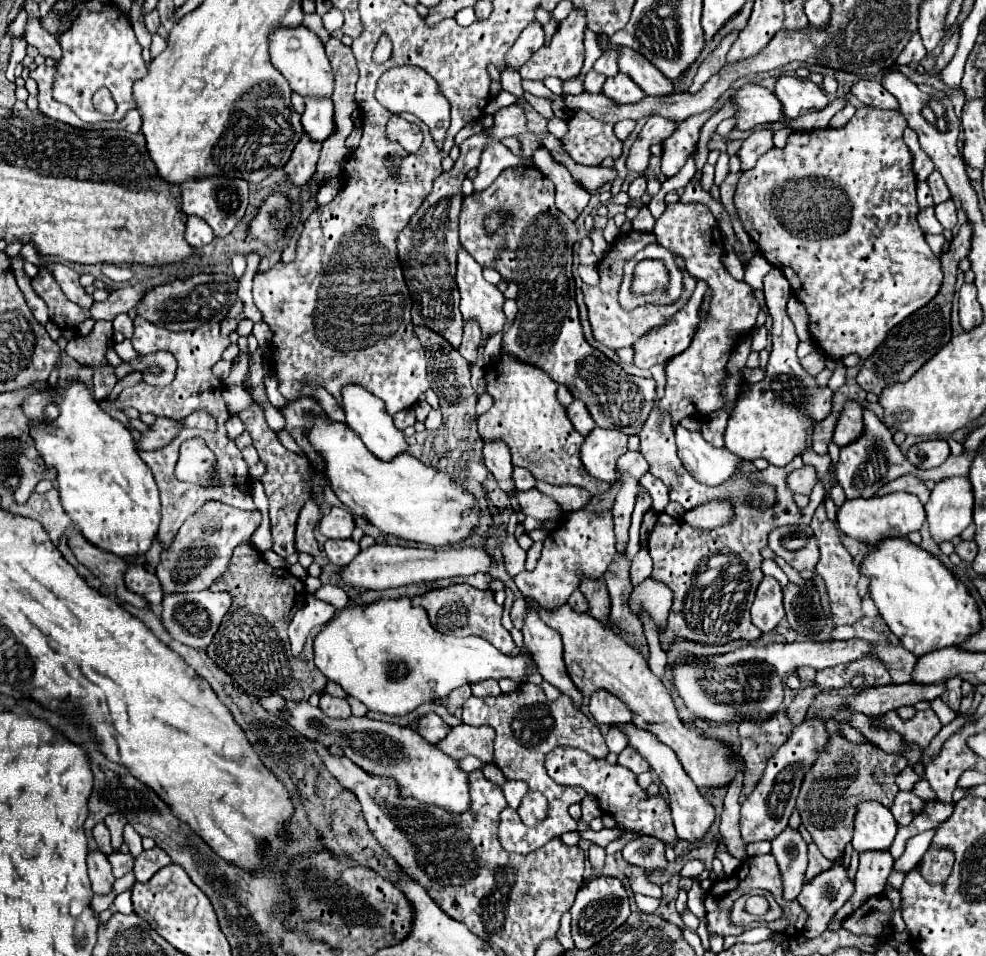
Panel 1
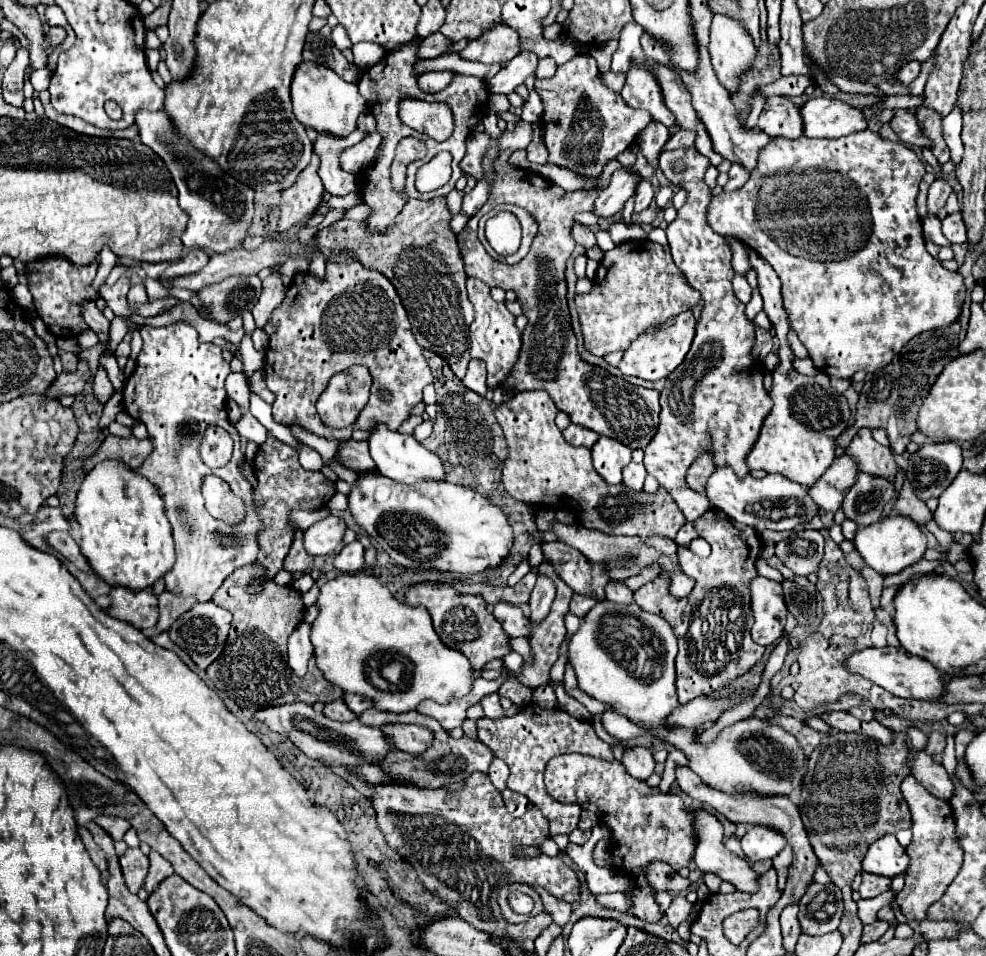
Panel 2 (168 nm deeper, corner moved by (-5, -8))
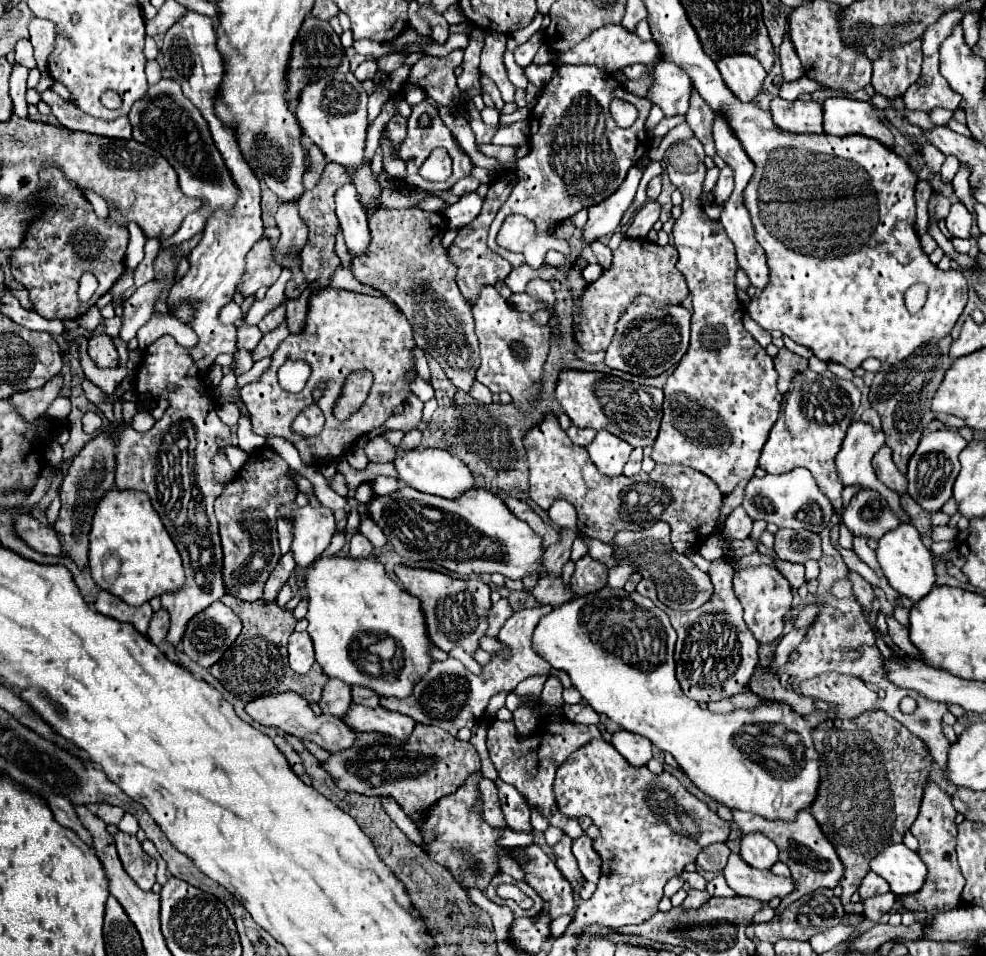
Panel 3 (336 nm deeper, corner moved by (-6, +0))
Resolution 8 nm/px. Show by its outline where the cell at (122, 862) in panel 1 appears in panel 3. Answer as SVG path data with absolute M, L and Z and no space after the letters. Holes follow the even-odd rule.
M117 833L115 835L115 845L117 845L117 853L119 859L125 867L125 871L129 873L129 877L143 889L149 891L155 883L155 871L157 871L157 863L155 859L151 859L141 843L137 841L135 835L129 833Z

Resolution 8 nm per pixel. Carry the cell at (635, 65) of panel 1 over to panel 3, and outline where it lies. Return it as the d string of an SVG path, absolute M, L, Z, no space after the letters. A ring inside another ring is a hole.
M693 89L691 91L691 99L689 99L689 111L687 111L687 123L693 129L695 137L703 143L705 147L705 155L715 157L715 145L713 145L713 137L711 137L711 127L713 127L713 111L711 107L705 103L703 97L699 97L699 93Z

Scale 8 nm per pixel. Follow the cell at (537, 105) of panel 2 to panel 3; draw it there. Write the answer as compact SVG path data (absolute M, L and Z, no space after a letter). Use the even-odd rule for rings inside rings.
M505 53L503 61L505 61L505 67L507 67L507 75L509 75L509 81L511 81L515 87L527 89L529 81L527 81L527 77L525 77L523 69L521 69L521 67L515 63L515 59L513 59L513 53Z

